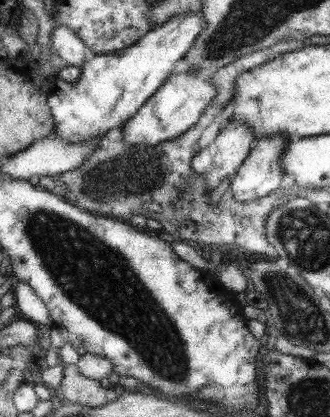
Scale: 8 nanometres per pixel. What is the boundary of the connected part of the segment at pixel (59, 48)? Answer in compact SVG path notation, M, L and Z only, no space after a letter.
M58 25L50 33L50 45L56 55L65 62L65 66L76 66L82 69L86 59L85 43L75 31L68 29L66 25Z

